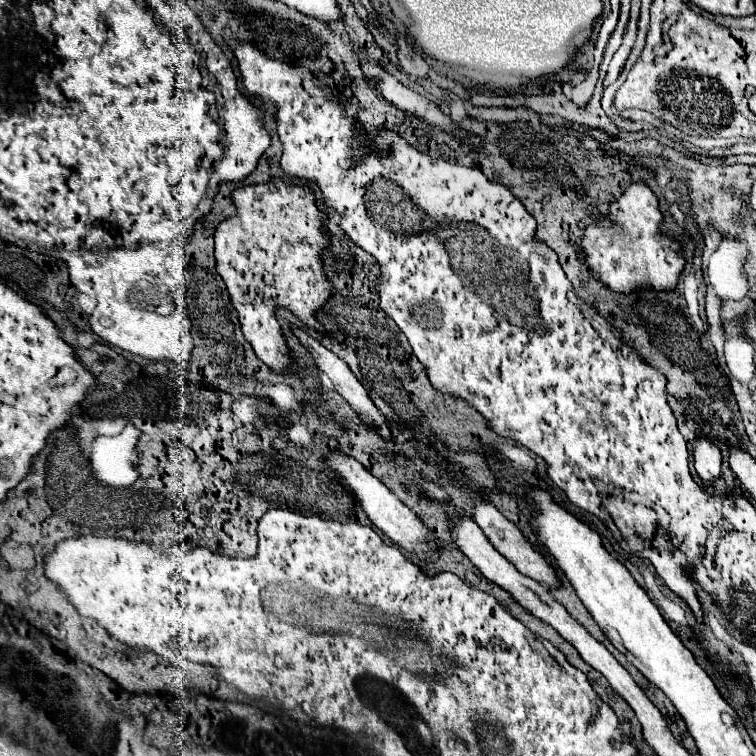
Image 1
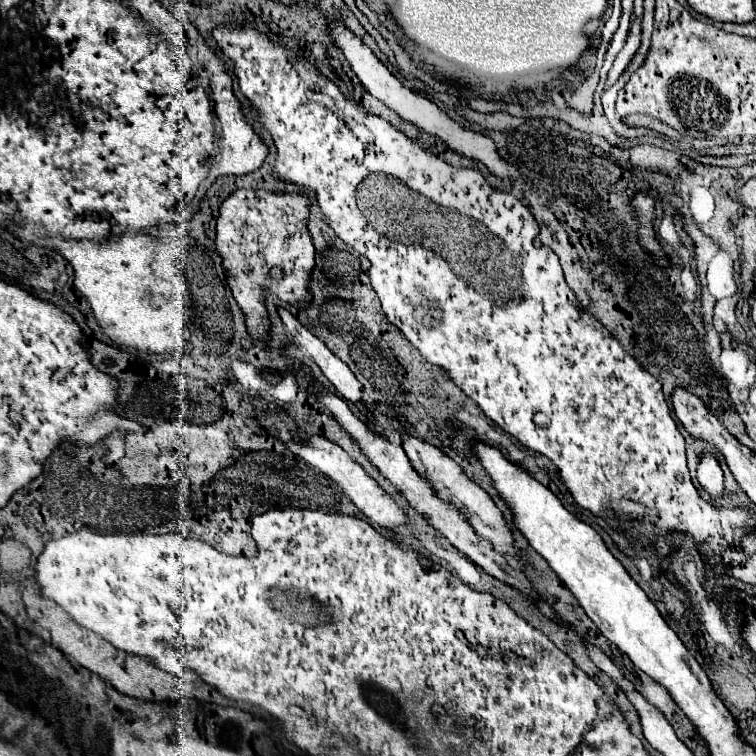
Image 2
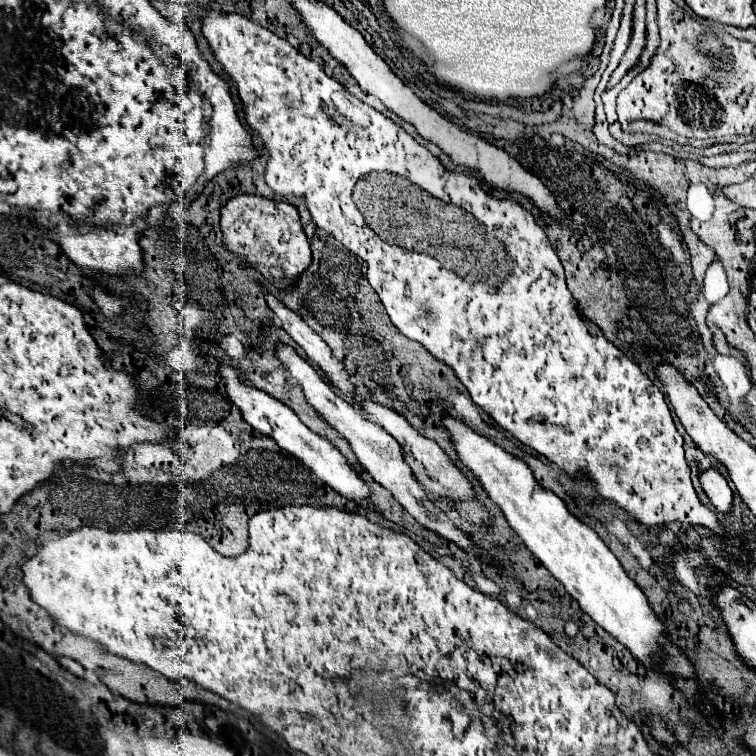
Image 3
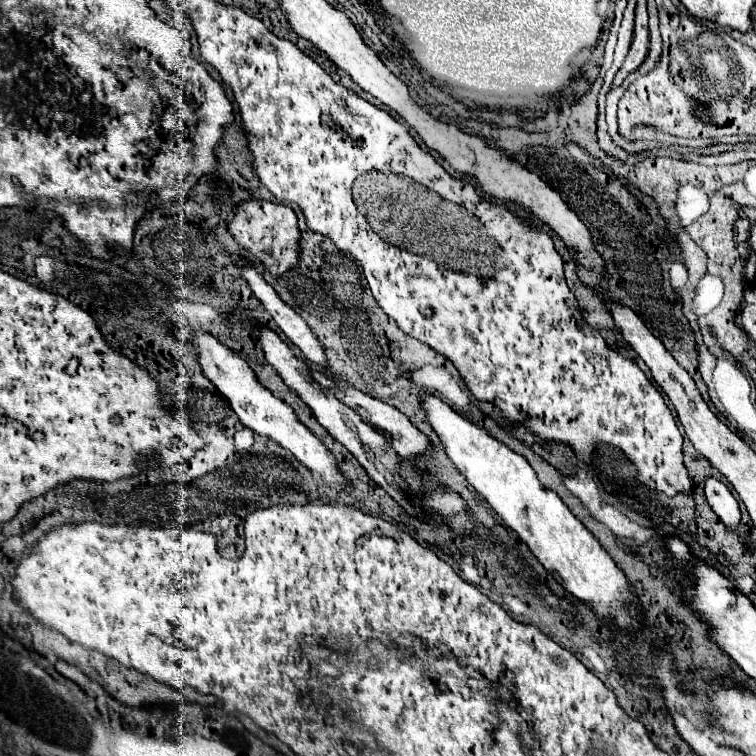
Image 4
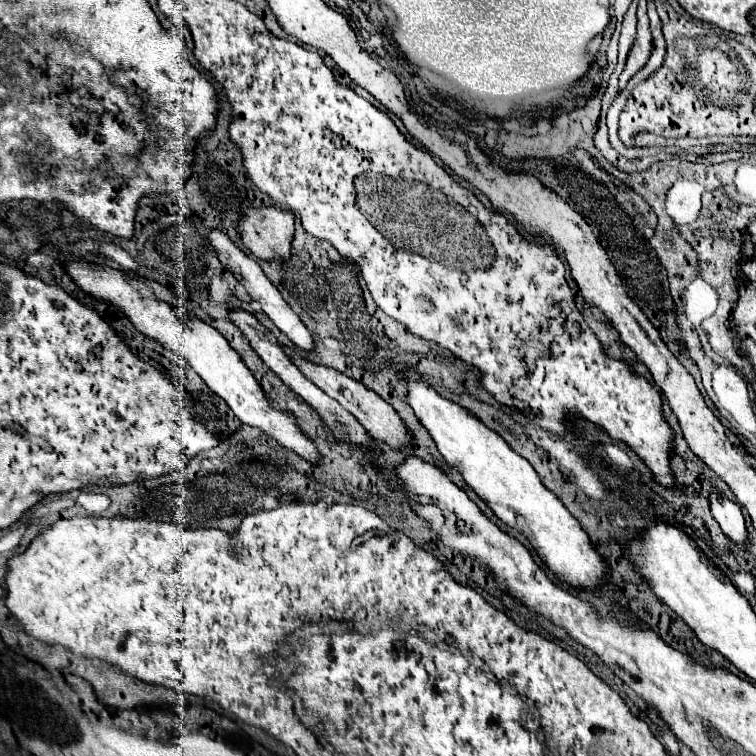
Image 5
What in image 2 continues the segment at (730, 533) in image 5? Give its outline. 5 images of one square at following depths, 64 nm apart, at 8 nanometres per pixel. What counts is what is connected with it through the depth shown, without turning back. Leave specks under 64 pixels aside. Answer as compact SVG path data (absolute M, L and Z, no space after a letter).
M700 454L698 462L698 482L710 492L714 498L722 498L724 494L724 476L720 462L714 454Z

